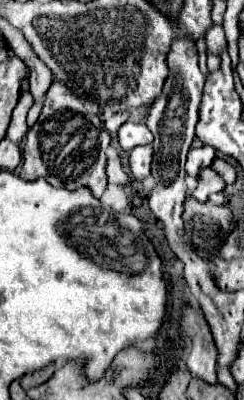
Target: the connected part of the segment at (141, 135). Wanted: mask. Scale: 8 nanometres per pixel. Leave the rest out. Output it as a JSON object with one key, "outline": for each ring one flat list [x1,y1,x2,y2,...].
{"outline":[[129,120,119,128,119,144,125,152,131,152,131,148,151,144,151,142,153,142,153,136,143,122]]}

